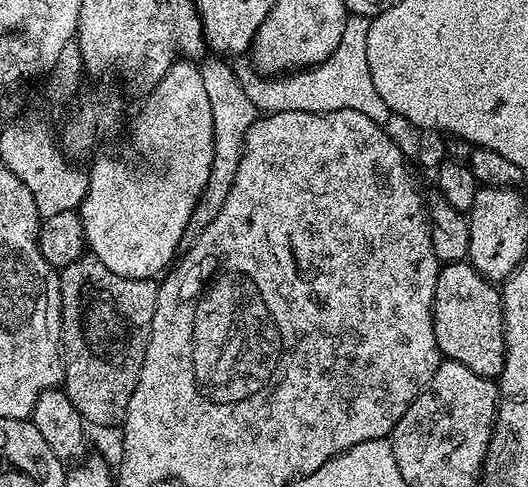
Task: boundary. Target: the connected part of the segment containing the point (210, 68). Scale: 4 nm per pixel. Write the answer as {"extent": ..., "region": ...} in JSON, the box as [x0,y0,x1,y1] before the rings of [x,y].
{"extent":[185,55,259,240],"region":[[[207,55],[200,60],[198,66],[204,82],[204,88],[206,88],[206,94],[208,94],[208,100],[210,100],[213,118],[214,159],[206,187],[204,187],[201,198],[195,205],[185,229],[185,237],[190,240],[195,240],[201,235],[201,232],[205,231],[207,224],[207,197],[209,197],[209,219],[212,220],[216,216],[217,207],[223,201],[225,193],[219,193],[215,197],[215,189],[217,189],[217,185],[223,185],[223,177],[236,175],[244,137],[248,133],[249,127],[259,117],[258,110],[243,91],[242,85],[238,81],[237,72],[230,62],[217,55]]]}

